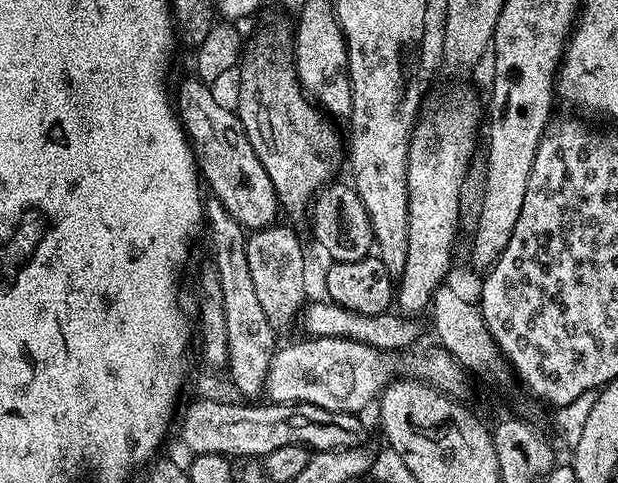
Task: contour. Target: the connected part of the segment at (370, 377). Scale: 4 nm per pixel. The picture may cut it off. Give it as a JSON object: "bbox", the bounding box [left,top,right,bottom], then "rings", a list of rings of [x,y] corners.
{"bbox":[264,338,406,412],"rings":[[[302,338],[299,344],[279,347],[268,366],[264,392],[275,404],[311,404],[333,412],[362,411],[386,391],[386,385],[406,368],[405,355],[383,352],[370,344],[344,338]]]}

